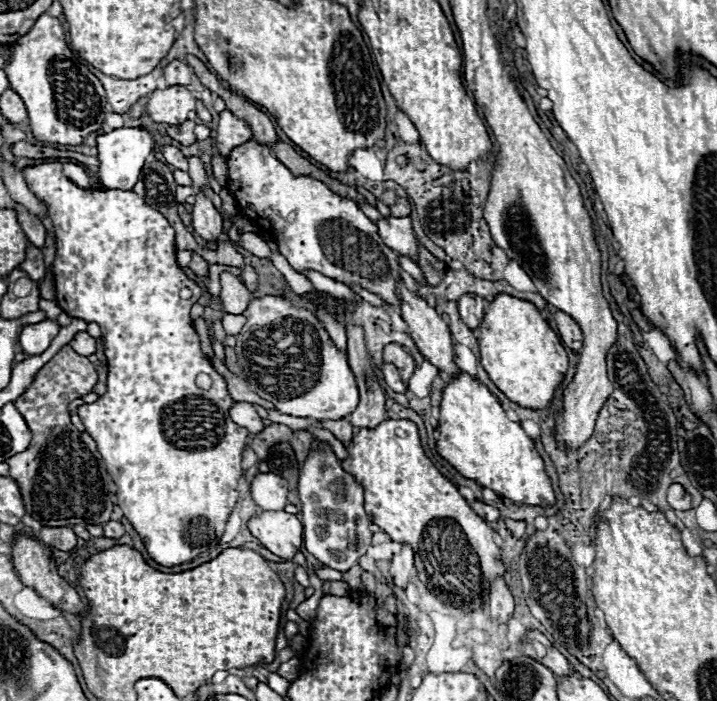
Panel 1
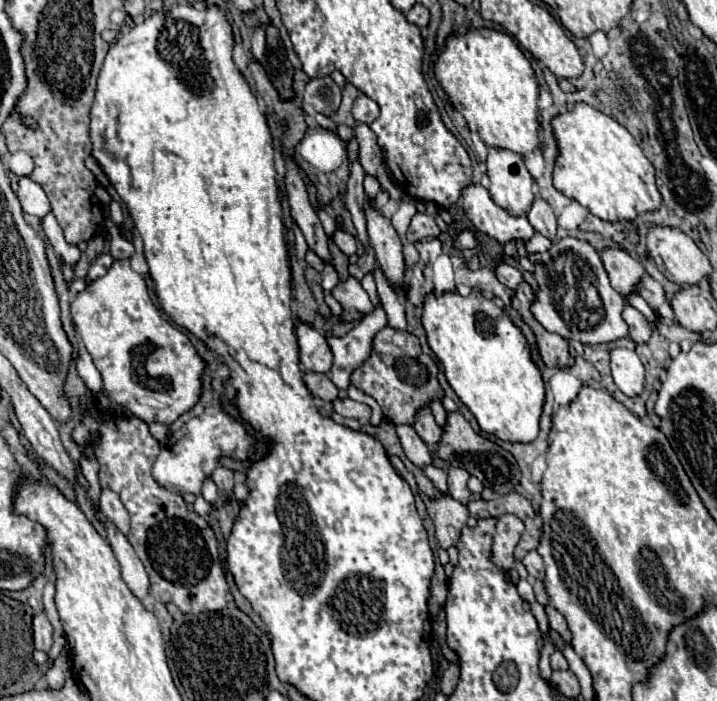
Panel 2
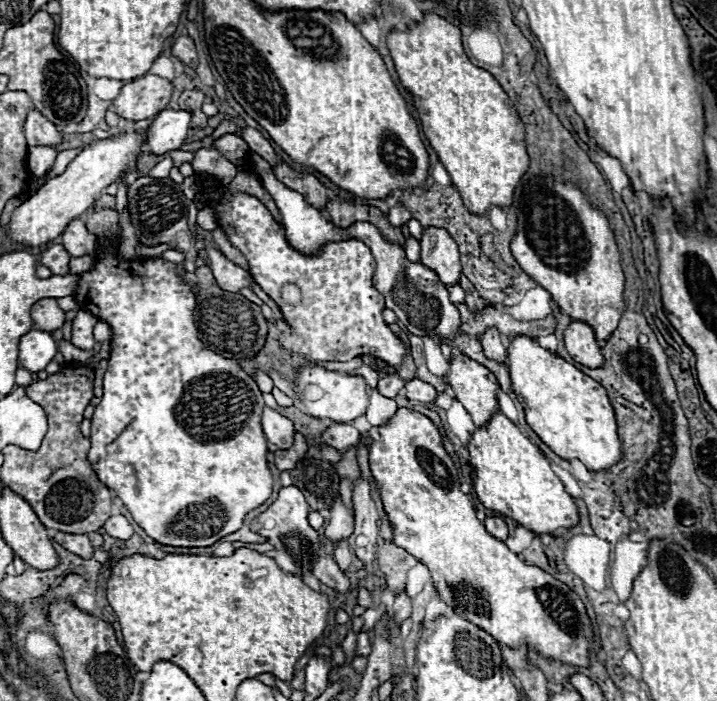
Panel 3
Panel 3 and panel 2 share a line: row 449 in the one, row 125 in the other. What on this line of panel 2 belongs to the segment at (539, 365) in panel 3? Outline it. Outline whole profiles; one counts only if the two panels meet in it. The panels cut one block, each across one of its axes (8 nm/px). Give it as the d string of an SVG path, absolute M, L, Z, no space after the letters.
M574 104L572 110L566 110L552 118L552 130L558 146L558 156L554 160L554 186L568 198L586 206L594 216L602 220L634 220L640 212L656 210L660 206L660 192L654 182L654 168L648 158L642 154L640 146L632 134L618 124L614 118L602 114L594 106Z

